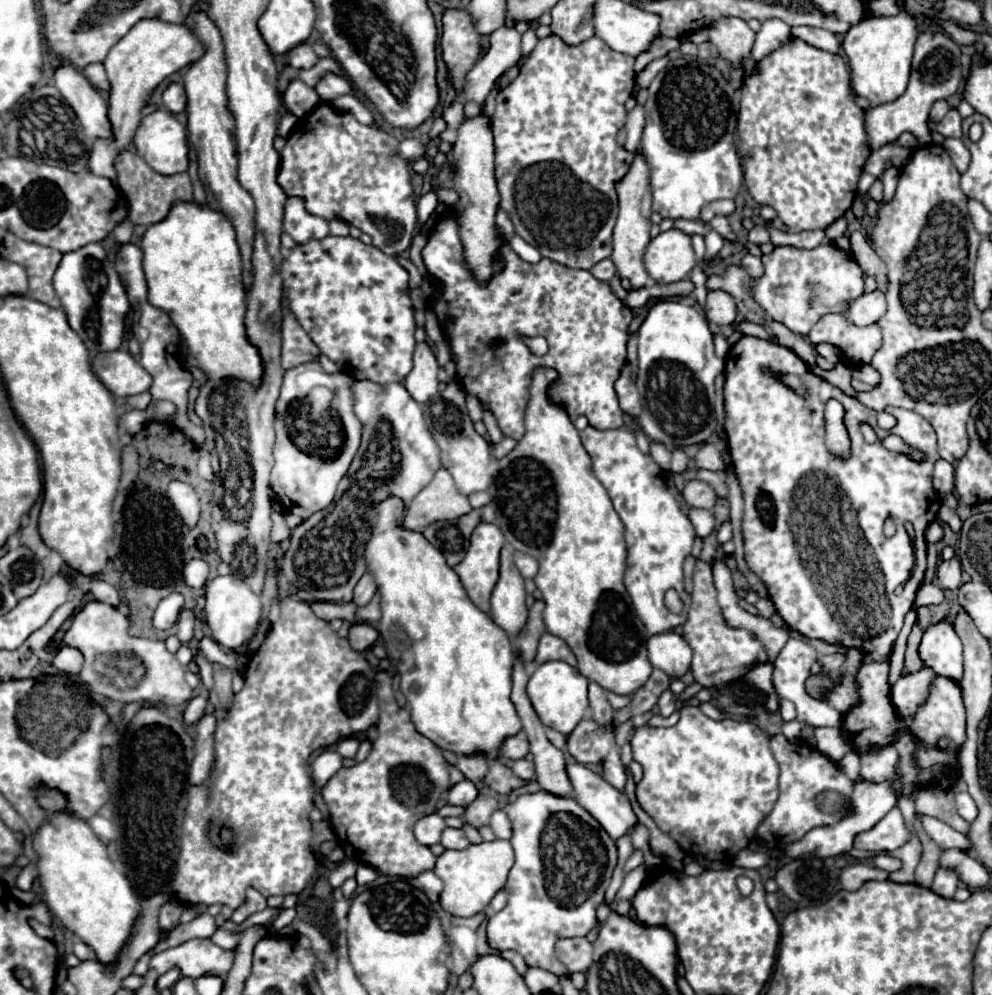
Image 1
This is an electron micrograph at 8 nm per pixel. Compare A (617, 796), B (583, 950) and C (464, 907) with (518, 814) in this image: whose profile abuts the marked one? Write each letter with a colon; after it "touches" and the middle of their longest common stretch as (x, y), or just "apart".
A: touches (594, 818)
B: touches (554, 952)
C: touches (513, 863)

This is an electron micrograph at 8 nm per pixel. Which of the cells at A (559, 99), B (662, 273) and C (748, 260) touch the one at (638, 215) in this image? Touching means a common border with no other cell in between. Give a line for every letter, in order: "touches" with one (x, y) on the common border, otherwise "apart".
A: touches (618, 203)
B: touches (643, 260)
C: apart

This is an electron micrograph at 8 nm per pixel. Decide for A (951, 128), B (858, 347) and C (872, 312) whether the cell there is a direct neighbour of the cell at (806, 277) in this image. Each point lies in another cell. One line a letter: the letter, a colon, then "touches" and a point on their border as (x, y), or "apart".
A: apart
B: touches (820, 318)
C: touches (851, 301)

